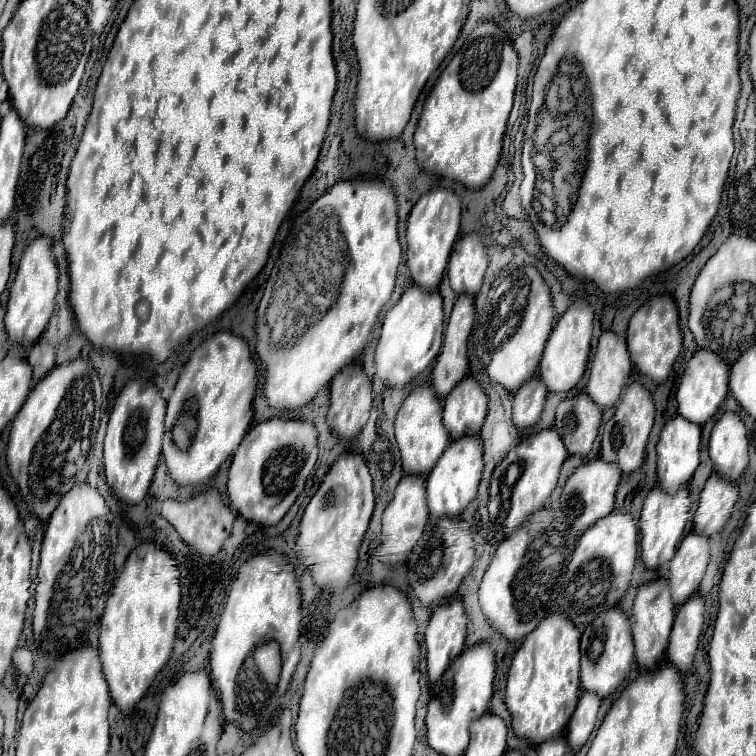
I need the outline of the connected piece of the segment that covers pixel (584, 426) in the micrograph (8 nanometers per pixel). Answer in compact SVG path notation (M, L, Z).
M587 393L567 397L557 407L557 419L553 429L559 431L567 451L571 455L587 455L599 433L601 409L591 401Z

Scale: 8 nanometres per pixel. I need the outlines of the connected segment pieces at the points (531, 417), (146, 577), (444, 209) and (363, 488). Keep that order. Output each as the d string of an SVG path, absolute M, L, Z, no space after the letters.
M533 375L513 397L513 423L517 427L531 427L539 421L545 407L547 387L539 375Z
M145 541L129 553L107 599L99 633L103 675L109 685L111 699L121 711L135 707L155 675L169 661L177 633L179 595L177 563L165 549Z
M431 189L415 203L407 219L407 267L411 271L413 281L433 291L439 287L443 271L447 267L447 259L451 247L459 235L459 213L461 201L451 189Z
M357 453L339 455L309 501L299 525L299 559L307 569L311 569L319 587L343 589L349 583L357 565L357 549L369 527L373 507L373 479L365 459Z

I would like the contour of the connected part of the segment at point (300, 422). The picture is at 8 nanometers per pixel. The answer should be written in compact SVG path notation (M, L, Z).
M267 419L255 423L251 431L243 437L241 445L237 447L231 469L229 469L229 501L231 507L243 515L247 521L261 523L261 525L277 525L283 515L291 509L295 499L305 489L305 481L317 461L317 429L307 419Z

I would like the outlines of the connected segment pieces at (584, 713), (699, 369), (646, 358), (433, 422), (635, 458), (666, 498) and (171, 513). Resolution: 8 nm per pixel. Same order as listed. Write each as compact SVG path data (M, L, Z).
M583 691L579 705L567 725L567 741L571 743L571 747L575 747L575 751L579 751L587 743L597 721L599 705L601 705L601 699L595 693Z
M699 349L687 363L685 373L681 377L679 389L677 389L677 403L679 403L679 415L689 419L691 423L703 425L709 417L715 415L721 401L727 397L729 391L729 367L727 363L713 351Z
M669 295L653 297L649 303L641 305L629 321L627 345L629 345L631 361L635 363L635 367L643 375L651 377L653 381L663 383L669 377L671 367L673 367L677 355L681 353L681 341L683 341L683 337L681 337L681 331L679 331L677 305L675 305L673 297L669 297Z
M431 383L415 387L409 397L403 401L397 419L395 419L395 439L401 453L401 463L405 473L423 473L429 475L431 467L435 467L439 455L449 445L447 429L441 423L441 401L431 387Z
M641 383L627 385L619 403L615 405L615 413L611 421L605 425L603 441L601 441L601 457L605 461L617 461L625 475L637 471L643 463L643 451L653 427L653 419L655 419L655 407L651 393Z
M653 487L647 497L643 499L643 511L639 519L641 527L641 559L647 569L657 569L659 565L673 559L675 549L679 545L679 539L683 535L685 523L689 519L689 491L687 487L677 489L675 493L667 493L661 487Z
M215 487L191 497L185 503L179 503L179 501L173 501L173 499L163 501L161 515L175 527L175 531L181 537L181 541L191 545L201 555L215 555L221 549L223 541L229 537L231 525L235 521L233 511L223 505L221 495L219 495L219 491Z

